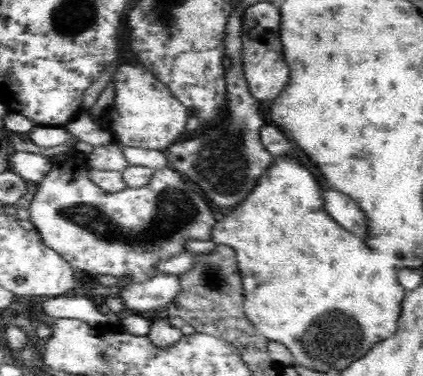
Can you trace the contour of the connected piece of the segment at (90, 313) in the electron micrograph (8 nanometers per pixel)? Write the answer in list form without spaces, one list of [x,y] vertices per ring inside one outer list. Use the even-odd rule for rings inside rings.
[[[67,295],[51,296],[42,303],[43,313],[47,317],[64,317],[82,319],[89,326],[107,327],[107,317],[101,313],[99,306],[87,296],[79,295],[67,297]]]

